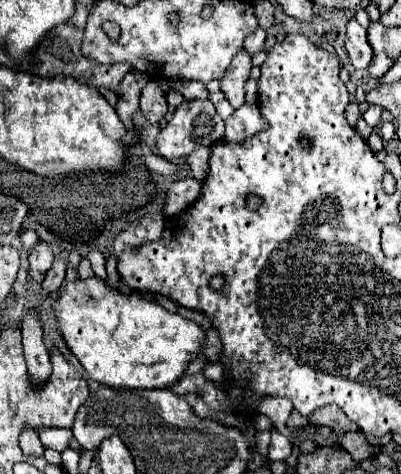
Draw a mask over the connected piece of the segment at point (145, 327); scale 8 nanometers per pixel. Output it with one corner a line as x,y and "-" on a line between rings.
98,276
68,282
60,292
60,298
54,302
52,312
56,316
56,330
62,334
66,346
80,360
88,376
112,388
170,388
184,374
192,354
200,354
204,340
204,330
196,322
172,314
136,292
124,294
120,290
110,290

